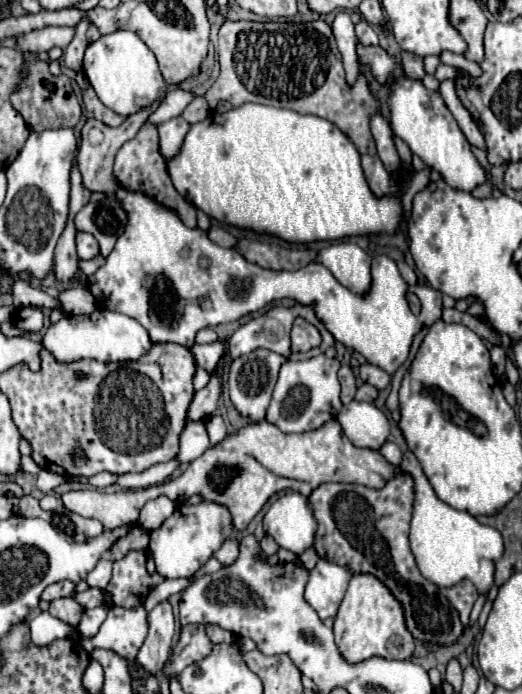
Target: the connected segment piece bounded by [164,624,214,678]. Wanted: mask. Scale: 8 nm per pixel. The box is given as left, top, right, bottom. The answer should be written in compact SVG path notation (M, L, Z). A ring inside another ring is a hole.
M188 624L186 628L182 628L180 640L172 650L168 664L164 666L164 674L168 678L178 676L188 664L194 664L208 656L212 652L212 646L214 644L210 642L210 638L204 636L204 626Z

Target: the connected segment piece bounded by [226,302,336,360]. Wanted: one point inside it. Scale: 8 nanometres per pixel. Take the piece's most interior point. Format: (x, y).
(271, 330)

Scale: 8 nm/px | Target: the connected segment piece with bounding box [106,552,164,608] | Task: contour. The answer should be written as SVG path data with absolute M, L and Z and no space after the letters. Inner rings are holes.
M130 552L126 558L114 562L114 574L106 590L112 594L112 604L134 608L160 584L164 578L146 572L146 552Z

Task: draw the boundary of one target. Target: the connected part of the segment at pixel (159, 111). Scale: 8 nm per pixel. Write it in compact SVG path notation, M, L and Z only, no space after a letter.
M182 88L170 90L170 92L162 98L160 106L148 116L148 122L158 126L158 124L162 124L162 122L166 122L166 120L172 120L172 118L180 116L182 110L192 102L192 98L194 98L194 96L192 96L190 92L186 92L186 90L182 90Z

